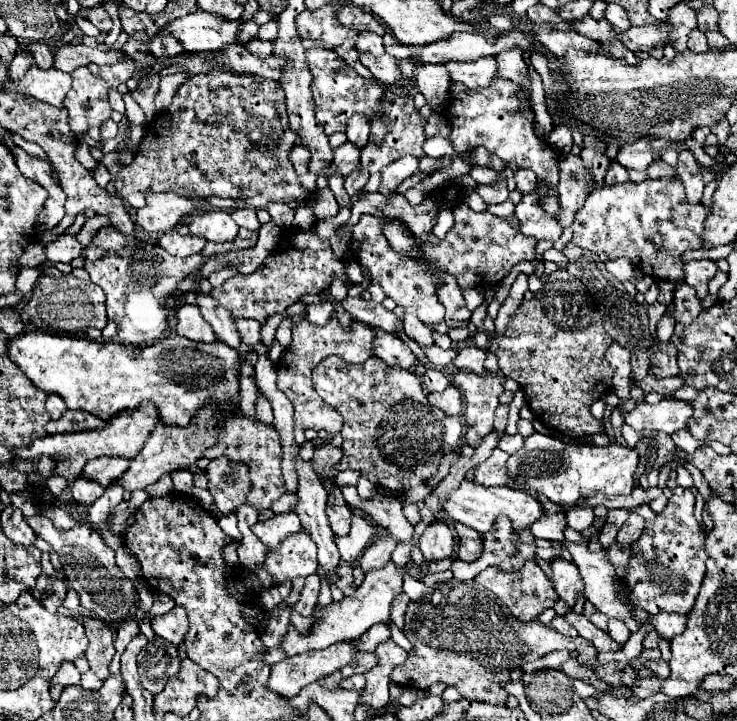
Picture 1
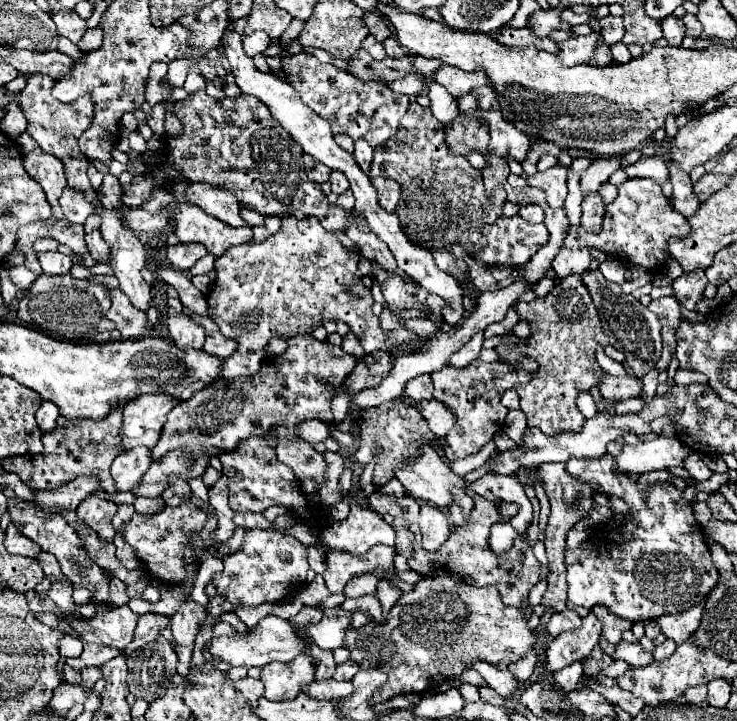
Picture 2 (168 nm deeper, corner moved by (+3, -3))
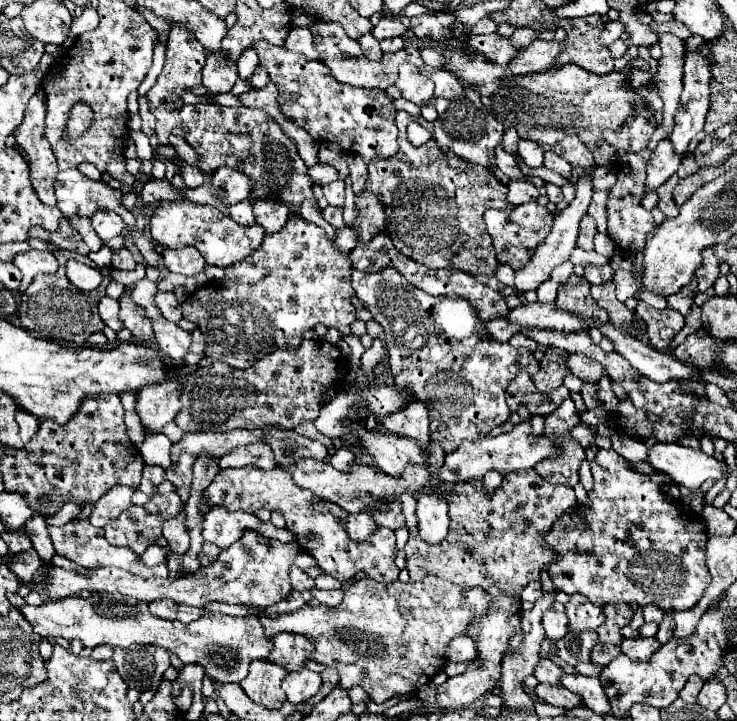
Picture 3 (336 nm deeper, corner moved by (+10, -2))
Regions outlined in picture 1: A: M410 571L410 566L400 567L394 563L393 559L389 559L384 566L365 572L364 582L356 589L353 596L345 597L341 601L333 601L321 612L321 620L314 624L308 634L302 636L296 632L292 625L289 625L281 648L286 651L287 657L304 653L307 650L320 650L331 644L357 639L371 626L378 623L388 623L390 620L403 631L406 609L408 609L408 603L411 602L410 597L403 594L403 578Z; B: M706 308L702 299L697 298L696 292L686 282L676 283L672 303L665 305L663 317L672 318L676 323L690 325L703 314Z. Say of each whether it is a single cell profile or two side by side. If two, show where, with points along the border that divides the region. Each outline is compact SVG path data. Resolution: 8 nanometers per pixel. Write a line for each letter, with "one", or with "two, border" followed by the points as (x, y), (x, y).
A: two, border (402, 594), (400, 593), (391, 602), (389, 613), (391, 619)
B: one

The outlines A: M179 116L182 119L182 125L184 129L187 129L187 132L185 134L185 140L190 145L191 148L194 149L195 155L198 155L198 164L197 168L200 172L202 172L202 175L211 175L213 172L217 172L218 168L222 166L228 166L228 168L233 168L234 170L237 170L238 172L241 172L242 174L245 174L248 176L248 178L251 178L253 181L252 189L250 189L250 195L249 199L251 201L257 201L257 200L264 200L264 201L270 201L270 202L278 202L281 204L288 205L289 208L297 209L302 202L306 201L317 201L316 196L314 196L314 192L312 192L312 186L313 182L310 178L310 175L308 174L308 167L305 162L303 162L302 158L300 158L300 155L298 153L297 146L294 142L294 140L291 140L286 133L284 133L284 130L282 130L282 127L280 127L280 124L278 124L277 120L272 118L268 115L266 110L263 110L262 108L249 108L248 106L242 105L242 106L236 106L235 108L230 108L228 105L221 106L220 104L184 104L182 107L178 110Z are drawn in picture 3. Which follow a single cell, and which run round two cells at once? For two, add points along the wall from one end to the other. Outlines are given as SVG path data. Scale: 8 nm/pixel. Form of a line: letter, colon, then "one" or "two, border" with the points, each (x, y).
A: one

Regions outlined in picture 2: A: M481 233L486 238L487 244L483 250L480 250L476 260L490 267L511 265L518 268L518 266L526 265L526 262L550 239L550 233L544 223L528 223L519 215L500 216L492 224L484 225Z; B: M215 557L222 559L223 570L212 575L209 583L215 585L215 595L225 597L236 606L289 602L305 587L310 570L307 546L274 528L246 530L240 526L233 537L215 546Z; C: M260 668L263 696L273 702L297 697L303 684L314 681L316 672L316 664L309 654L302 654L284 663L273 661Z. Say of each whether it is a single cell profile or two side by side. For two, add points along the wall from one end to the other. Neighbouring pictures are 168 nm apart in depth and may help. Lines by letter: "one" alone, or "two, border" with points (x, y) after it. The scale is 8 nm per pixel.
A: one
B: two, border (246, 530), (242, 543), (237, 550), (221, 558)
C: one

